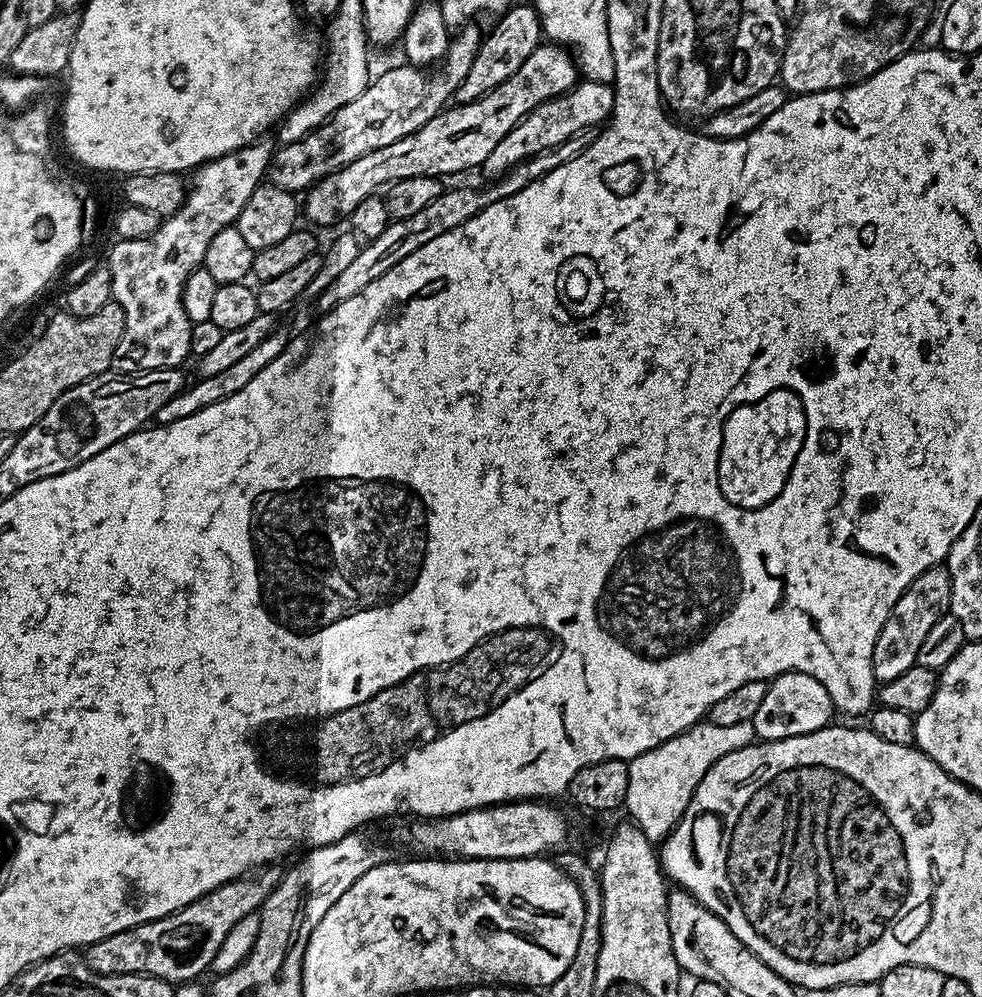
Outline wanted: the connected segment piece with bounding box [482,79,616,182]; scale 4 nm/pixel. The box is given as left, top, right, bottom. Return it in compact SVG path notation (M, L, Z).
M585 79L583 82L575 84L566 94L542 102L542 106L538 106L532 113L526 114L491 151L482 167L485 181L499 180L514 166L521 164L523 160L556 148L572 136L587 133L589 131L587 128L592 128L595 124L603 125L611 117L615 97L616 93L611 83Z

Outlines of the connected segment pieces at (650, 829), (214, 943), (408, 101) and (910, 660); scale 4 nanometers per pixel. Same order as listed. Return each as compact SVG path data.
M751 720L738 722L734 726L714 726L707 722L687 728L682 734L651 748L646 754L638 754L628 761L630 786L626 786L623 807L628 808L631 823L638 825L642 834L653 842L663 842L672 833L685 810L690 806L690 798L698 790L698 782L726 754L742 750L757 739Z
M268 866L255 874L245 874L239 880L231 880L214 890L210 890L202 898L190 902L185 908L177 912L171 912L169 916L163 916L157 920L151 920L145 924L134 926L130 930L122 930L118 934L110 934L110 938L102 938L98 942L87 945L82 955L86 966L103 976L157 976L160 980L169 980L171 976L185 976L189 981L195 981L205 971L211 969L214 962L214 954L226 942L226 934L234 930L237 922L242 922L246 914L259 912L271 892L279 886L282 877L279 867Z
M465 26L451 37L448 52L442 61L444 76L423 76L419 67L404 62L401 68L392 68L377 80L375 77L368 88L358 94L358 98L346 102L346 106L339 108L325 124L298 142L280 144L268 166L267 179L282 190L300 194L326 178L326 174L354 162L354 158L414 134L442 111L455 97L456 89L466 74L470 74L470 66L482 39L482 32L472 27L476 26Z
M937 566L918 574L914 582L894 602L890 618L882 626L874 642L874 674L881 685L891 682L917 665L918 652L926 642L926 636L934 629L934 624L950 612L952 606L952 583L947 567Z

